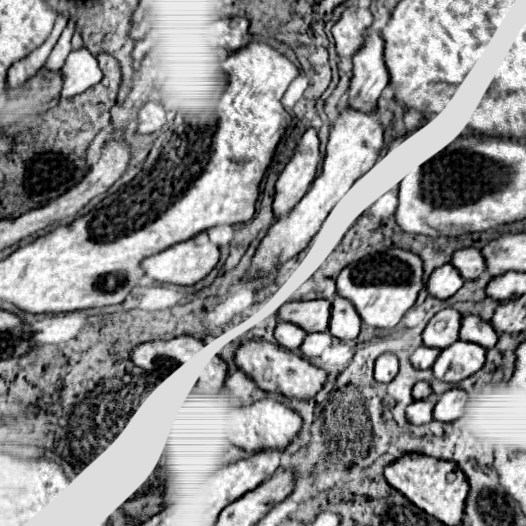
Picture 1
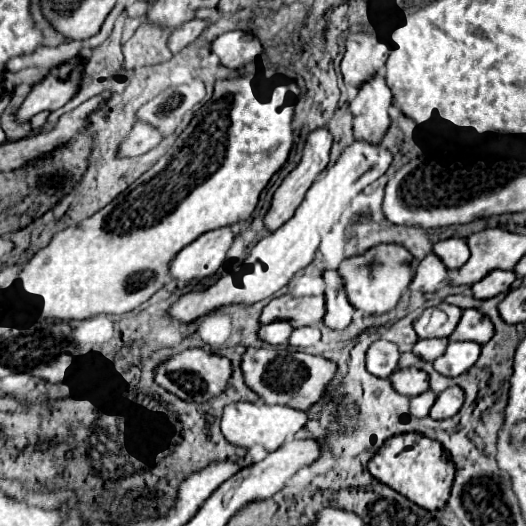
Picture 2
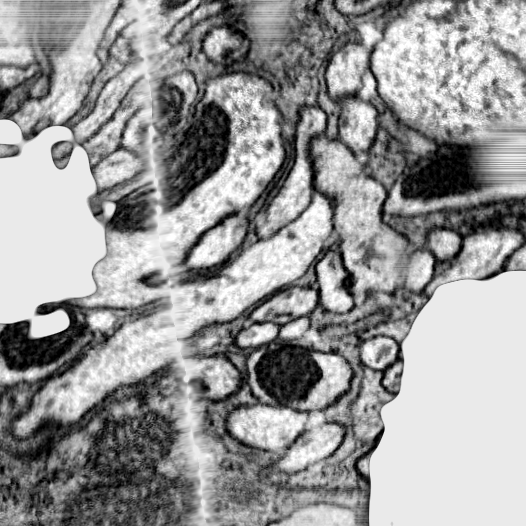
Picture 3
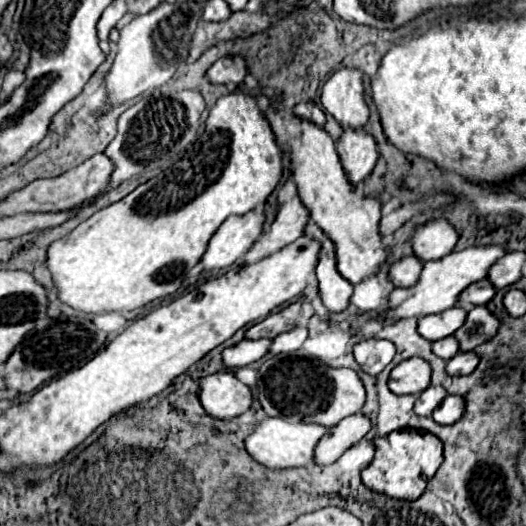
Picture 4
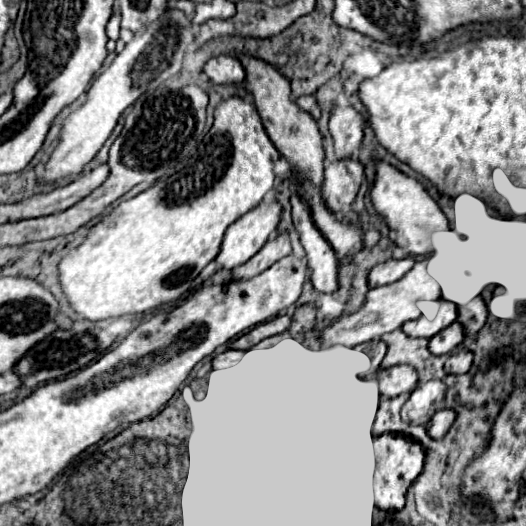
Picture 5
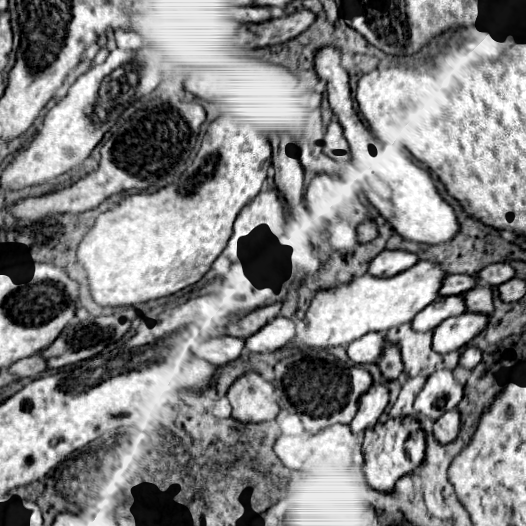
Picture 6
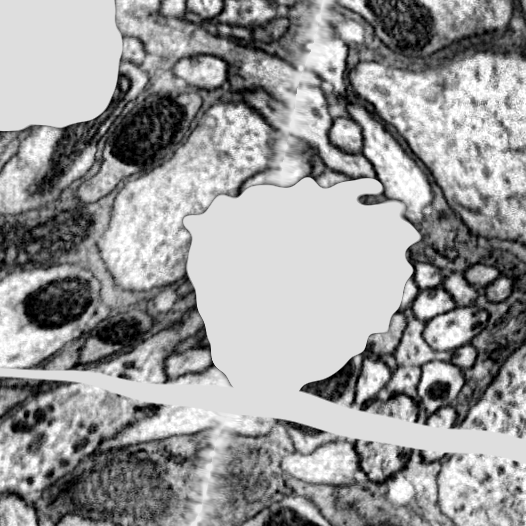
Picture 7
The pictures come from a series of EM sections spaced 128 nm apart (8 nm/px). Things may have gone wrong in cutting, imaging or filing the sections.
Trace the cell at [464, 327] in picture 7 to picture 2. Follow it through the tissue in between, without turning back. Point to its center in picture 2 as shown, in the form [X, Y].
[429, 350]

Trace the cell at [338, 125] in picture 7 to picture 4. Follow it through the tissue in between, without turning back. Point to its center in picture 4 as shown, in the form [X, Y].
[344, 96]

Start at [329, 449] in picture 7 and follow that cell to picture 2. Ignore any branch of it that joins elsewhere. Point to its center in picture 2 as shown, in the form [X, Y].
[244, 425]

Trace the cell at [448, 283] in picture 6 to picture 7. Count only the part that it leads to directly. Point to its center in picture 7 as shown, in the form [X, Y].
[428, 276]

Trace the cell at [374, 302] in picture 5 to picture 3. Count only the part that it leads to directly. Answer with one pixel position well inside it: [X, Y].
[481, 255]

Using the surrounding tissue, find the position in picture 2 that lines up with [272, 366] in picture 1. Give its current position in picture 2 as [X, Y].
[266, 361]

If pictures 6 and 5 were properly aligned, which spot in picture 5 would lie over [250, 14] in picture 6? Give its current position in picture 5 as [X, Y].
[249, 3]

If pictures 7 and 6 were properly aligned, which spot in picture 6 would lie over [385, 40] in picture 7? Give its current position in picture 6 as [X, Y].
[378, 51]

